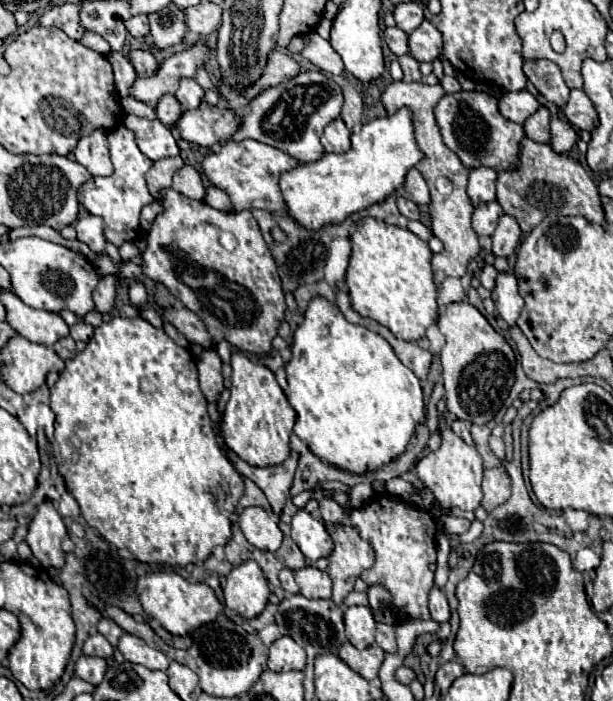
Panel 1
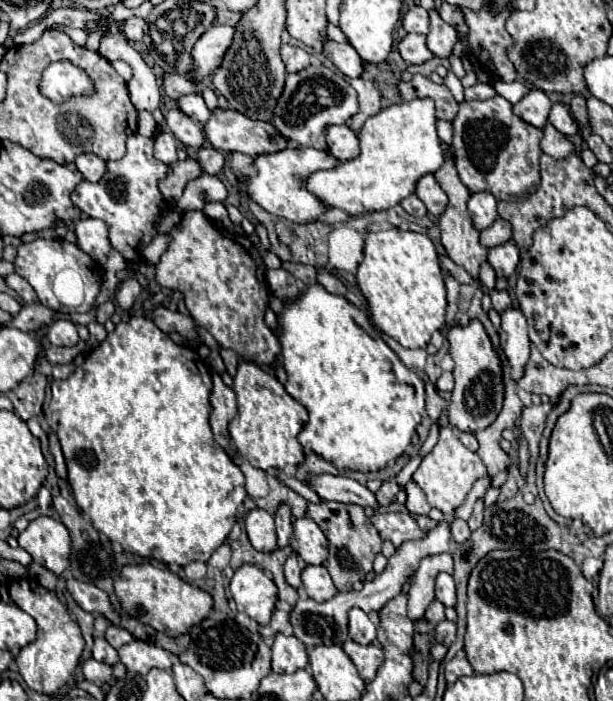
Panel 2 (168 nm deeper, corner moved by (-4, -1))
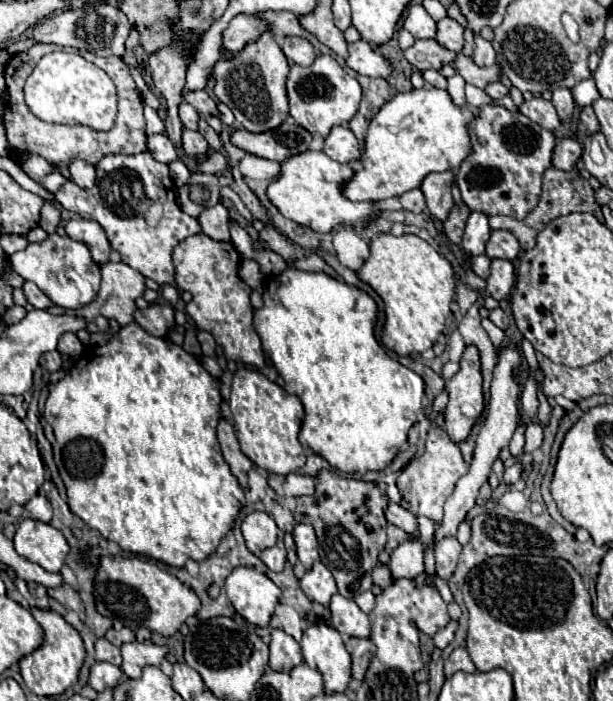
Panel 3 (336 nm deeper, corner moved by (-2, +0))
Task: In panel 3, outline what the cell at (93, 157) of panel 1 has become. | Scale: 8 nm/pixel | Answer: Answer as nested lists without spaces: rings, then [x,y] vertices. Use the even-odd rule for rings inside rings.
[[[73,160],[69,166],[69,172],[71,172],[71,180],[79,188],[93,188],[95,186],[95,168],[89,166],[87,162]]]

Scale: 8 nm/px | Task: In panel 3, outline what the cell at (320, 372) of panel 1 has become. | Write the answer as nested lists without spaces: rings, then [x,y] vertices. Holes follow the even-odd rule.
[[[287,266],[281,274],[269,276],[263,292],[263,306],[253,312],[253,326],[261,338],[265,354],[285,380],[285,390],[297,394],[305,406],[305,420],[299,432],[299,442],[323,456],[341,472],[383,470],[407,442],[407,432],[415,424],[415,414],[421,410],[423,380],[417,374],[389,358],[375,338],[377,304],[375,300],[325,272],[303,272]]]

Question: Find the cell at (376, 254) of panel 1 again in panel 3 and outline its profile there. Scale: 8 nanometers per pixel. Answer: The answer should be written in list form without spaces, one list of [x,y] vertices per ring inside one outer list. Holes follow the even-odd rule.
[[[379,234],[371,240],[371,256],[357,272],[359,280],[367,282],[385,302],[385,328],[383,328],[383,344],[393,350],[397,356],[413,356],[429,350],[439,334],[443,332],[445,318],[451,314],[451,302],[455,296],[455,270],[447,258],[443,258],[433,246],[413,234],[393,236],[393,234]]]

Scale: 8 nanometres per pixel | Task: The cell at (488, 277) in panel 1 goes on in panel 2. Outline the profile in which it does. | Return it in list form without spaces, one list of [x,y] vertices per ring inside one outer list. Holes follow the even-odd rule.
[[[491,289],[491,301],[493,301],[493,307],[497,309],[497,311],[503,311],[505,307],[509,307],[511,305],[511,297],[509,297],[509,293],[507,291],[497,291],[497,289]]]

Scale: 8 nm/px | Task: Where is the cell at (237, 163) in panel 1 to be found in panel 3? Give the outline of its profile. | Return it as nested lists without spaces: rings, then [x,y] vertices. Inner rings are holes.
[[[303,152],[303,154],[297,154],[297,156],[293,156],[293,158],[283,162],[279,178],[273,184],[269,184],[269,188],[267,188],[267,196],[285,218],[289,218],[289,220],[293,220],[293,222],[297,222],[301,226],[309,226],[315,232],[331,232],[339,224],[353,226],[355,230],[363,230],[369,220],[379,218],[381,210],[375,208],[375,202],[351,202],[351,200],[345,198],[343,184],[347,180],[351,180],[353,172],[355,170],[349,164],[335,162],[325,152]]]

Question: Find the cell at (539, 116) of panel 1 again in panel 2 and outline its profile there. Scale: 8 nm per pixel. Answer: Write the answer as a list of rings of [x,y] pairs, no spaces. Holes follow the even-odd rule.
[[[547,123],[543,127],[541,149],[543,149],[543,153],[551,155],[553,159],[563,159],[569,153],[573,153],[573,143],[563,133],[559,133],[551,123]]]

